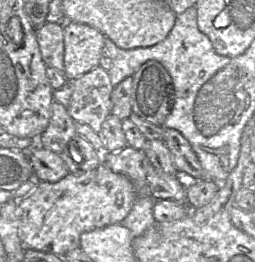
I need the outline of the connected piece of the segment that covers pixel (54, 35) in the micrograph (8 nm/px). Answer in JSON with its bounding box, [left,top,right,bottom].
[36,22,64,73]

